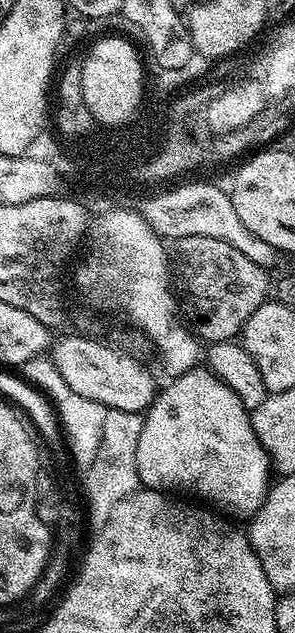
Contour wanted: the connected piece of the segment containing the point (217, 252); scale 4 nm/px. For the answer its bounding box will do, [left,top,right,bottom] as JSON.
[172,237,269,345]

